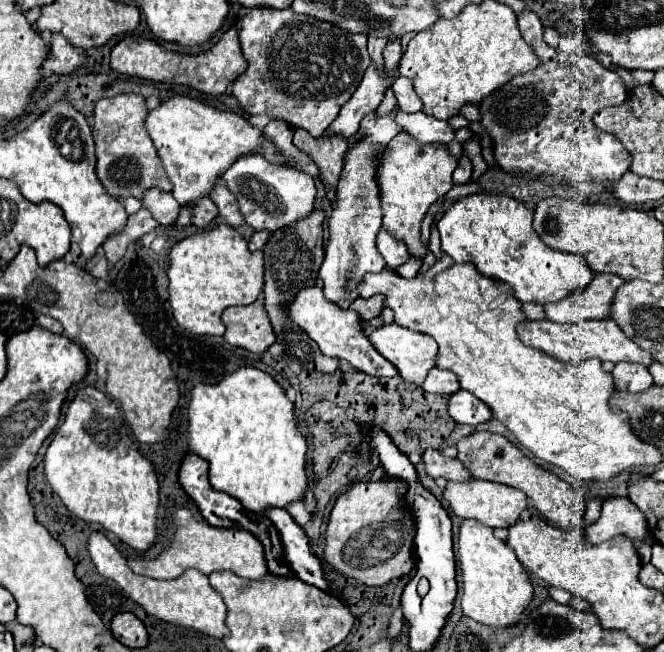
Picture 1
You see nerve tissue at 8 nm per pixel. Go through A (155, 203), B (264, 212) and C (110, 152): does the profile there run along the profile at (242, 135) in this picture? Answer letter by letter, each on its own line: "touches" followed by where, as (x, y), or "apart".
A: touches (175, 199)
B: touches (264, 160)
C: touches (157, 152)

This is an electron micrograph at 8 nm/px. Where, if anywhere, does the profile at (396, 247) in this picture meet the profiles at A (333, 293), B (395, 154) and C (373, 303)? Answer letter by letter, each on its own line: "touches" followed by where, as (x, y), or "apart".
A: touches (378, 249)
B: touches (398, 239)
C: apart

